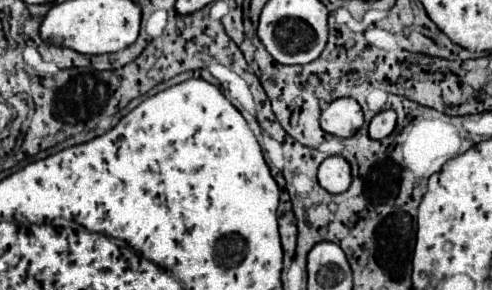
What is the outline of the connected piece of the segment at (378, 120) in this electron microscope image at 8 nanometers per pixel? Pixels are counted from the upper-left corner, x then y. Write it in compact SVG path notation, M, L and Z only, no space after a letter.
M380 110L372 118L370 128L368 128L368 134L370 134L372 140L382 140L388 134L392 134L394 126L396 126L396 114L394 114L394 110Z

